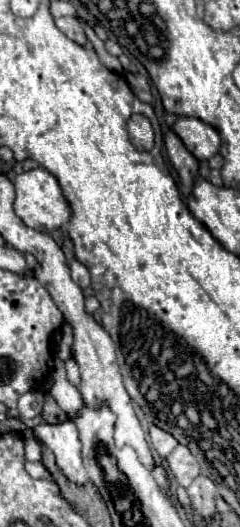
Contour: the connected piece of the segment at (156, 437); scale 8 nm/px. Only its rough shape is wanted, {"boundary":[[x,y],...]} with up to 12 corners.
{"boundary":[[150,426],[152,446],[160,458],[168,458],[178,446],[176,438]]}

